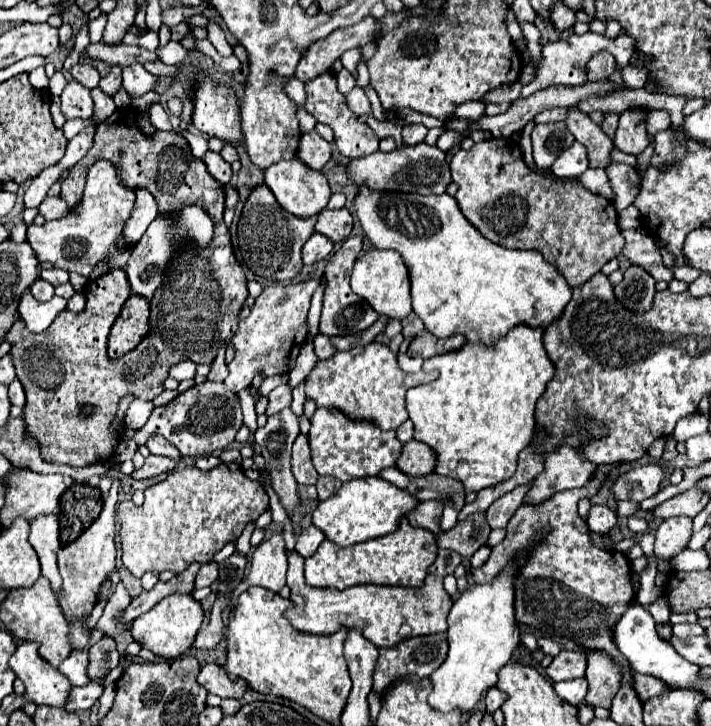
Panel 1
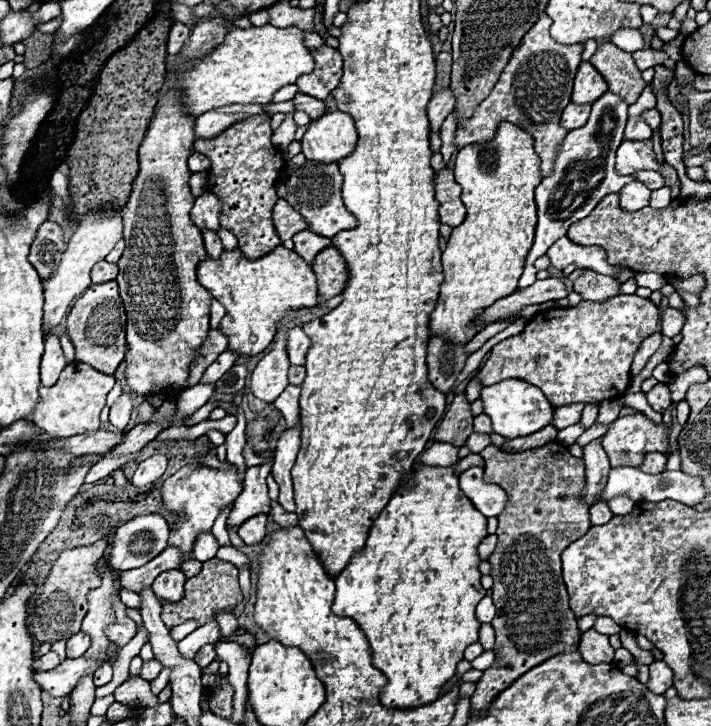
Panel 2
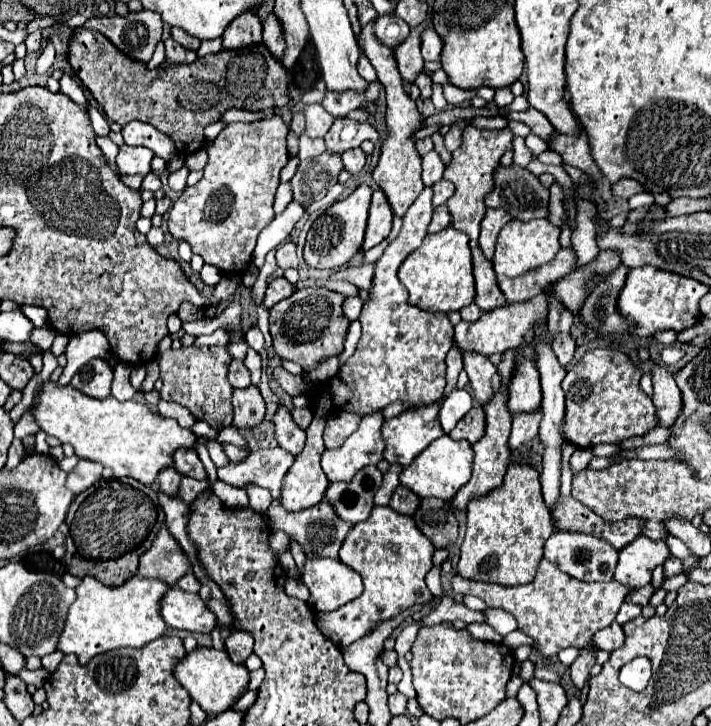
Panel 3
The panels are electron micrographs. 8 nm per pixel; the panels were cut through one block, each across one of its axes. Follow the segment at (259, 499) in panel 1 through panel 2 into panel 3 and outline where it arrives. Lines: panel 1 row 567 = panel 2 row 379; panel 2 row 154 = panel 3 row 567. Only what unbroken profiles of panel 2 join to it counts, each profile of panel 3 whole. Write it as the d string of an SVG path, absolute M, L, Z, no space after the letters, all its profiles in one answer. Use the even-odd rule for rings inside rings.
M162 524L150 550L140 556L138 574L144 578L158 578L172 586L188 572L190 560L180 550L180 544L176 544L172 534L168 534L168 528Z

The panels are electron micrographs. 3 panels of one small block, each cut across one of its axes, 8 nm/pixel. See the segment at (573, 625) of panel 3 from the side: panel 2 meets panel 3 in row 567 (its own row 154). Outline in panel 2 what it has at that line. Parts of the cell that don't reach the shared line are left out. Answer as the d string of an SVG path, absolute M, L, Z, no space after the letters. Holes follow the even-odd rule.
M542 16L526 32L522 42L514 50L508 66L504 68L498 84L490 92L490 96L476 108L470 120L458 126L454 140L458 148L464 148L474 142L492 140L498 124L508 120L534 136L536 152L542 160L540 166L542 176L550 174L552 162L556 158L556 150L564 140L564 136L568 134L564 128L560 128L560 114L570 104L572 80L582 62L582 50L584 50L582 44L574 44L574 46L556 44L556 40L552 40L550 36L550 24L552 20L548 16Z

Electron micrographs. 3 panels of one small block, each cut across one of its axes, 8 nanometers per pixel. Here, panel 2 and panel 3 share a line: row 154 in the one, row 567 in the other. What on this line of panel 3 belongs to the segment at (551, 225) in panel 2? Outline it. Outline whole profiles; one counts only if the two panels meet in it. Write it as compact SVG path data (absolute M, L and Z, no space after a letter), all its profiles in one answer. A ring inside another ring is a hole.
M554 532L544 544L544 558L558 566L564 574L582 580L582 582L610 582L614 578L614 568L618 562L618 550L596 538L582 532Z

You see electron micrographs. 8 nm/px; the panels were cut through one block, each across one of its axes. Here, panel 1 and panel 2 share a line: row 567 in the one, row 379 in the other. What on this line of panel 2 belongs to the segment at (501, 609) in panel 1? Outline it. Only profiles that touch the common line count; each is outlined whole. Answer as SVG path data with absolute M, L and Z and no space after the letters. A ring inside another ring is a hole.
M502 380L498 384L486 386L480 392L480 398L484 402L484 414L492 418L492 428L496 434L504 438L520 438L534 434L542 430L544 426L552 424L554 418L554 406L546 400L546 396L540 392L540 388L524 382L524 380Z

